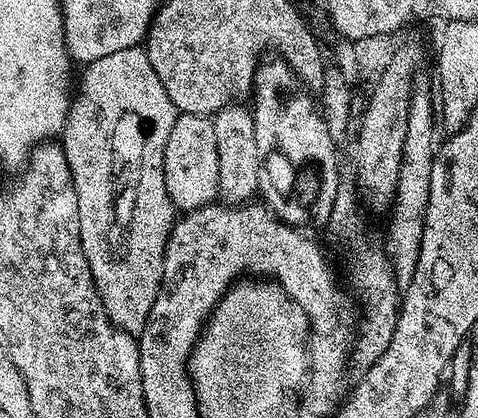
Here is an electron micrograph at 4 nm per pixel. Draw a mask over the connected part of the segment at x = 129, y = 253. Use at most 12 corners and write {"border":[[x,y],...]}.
{"border":[[144,48],[88,62],[63,144],[105,314],[137,335],[178,112]]}

